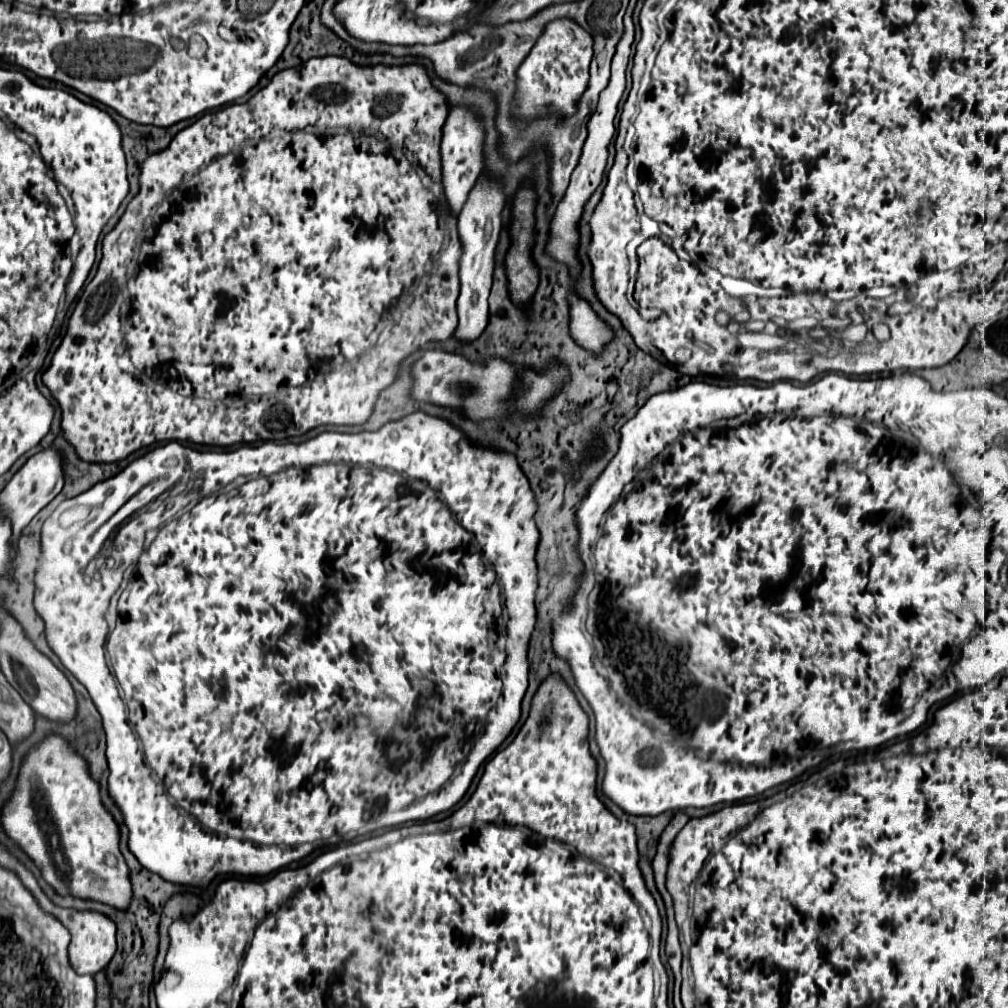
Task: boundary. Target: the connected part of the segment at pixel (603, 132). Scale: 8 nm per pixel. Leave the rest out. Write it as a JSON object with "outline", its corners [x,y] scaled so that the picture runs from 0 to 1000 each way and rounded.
{"outline":[[[627,4],[625,10],[619,16],[619,34],[611,46],[611,54],[607,58],[607,75],[605,75],[605,83],[601,85],[601,89],[597,89],[595,99],[593,99],[593,107],[587,113],[585,121],[583,121],[583,137],[581,143],[577,147],[577,155],[573,159],[573,165],[567,171],[567,179],[565,185],[562,188],[562,194],[558,196],[558,200],[554,202],[554,208],[550,212],[550,220],[548,220],[548,232],[546,232],[546,242],[544,242],[544,250],[548,254],[552,254],[552,258],[558,258],[560,262],[565,264],[567,274],[573,272],[575,268],[575,260],[571,256],[571,242],[573,242],[573,220],[577,214],[577,206],[581,202],[581,198],[587,194],[587,190],[591,188],[591,185],[597,179],[597,171],[601,167],[601,155],[603,155],[603,143],[609,135],[609,115],[613,111],[613,101],[619,93],[621,87],[621,65],[623,65],[623,58],[625,58],[625,46],[629,40],[629,24],[627,24]]]}

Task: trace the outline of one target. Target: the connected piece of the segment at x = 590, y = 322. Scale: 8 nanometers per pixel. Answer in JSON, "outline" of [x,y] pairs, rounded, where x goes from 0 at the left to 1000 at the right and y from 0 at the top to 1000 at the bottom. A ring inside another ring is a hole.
{"outline":[[[565,294],[565,327],[569,331],[569,337],[587,349],[597,349],[599,341],[607,337],[607,327],[603,321],[599,321],[591,310],[585,306],[581,298],[575,298],[573,294]]]}

